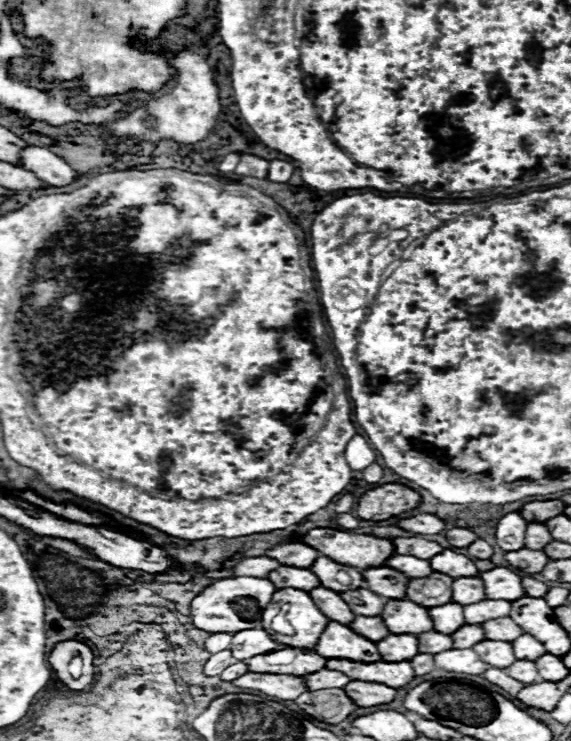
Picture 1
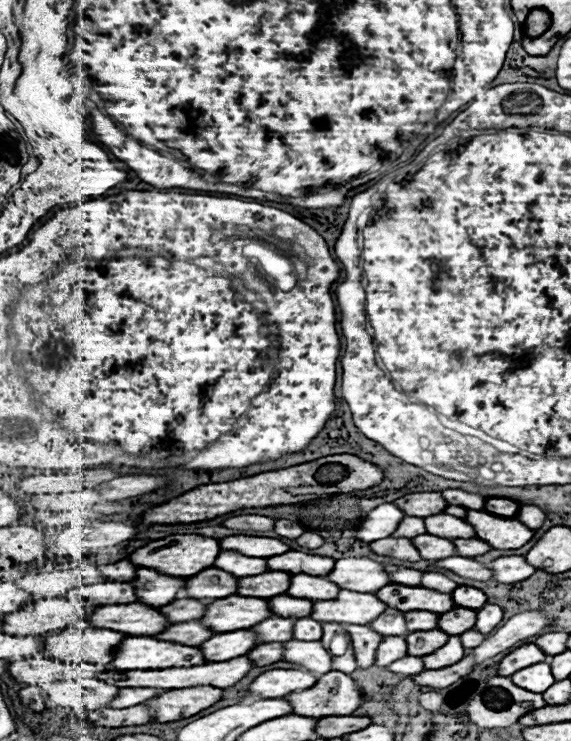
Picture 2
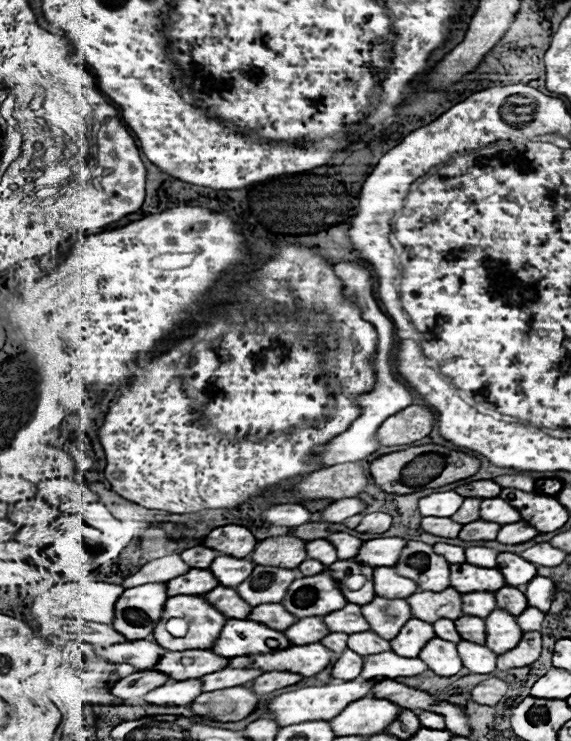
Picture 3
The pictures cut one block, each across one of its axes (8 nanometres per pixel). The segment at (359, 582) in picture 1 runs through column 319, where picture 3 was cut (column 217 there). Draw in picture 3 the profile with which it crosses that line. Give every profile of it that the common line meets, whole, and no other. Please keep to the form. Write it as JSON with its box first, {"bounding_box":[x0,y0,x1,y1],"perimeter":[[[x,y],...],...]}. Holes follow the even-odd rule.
{"bounding_box":[210,554,256,588],"perimeter":[[[222,554],[212,562],[210,572],[216,572],[216,578],[220,578],[222,584],[228,584],[234,588],[252,574],[254,566],[256,564],[250,558],[234,558],[234,556]]]}

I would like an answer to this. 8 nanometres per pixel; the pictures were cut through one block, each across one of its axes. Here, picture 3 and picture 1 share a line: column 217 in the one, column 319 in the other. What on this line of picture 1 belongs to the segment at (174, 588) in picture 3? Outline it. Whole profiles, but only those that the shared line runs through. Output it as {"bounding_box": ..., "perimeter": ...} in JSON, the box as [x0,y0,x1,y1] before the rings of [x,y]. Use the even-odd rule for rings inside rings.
{"bounding_box":[268,566,320,592],"perimeter":[[[280,566],[272,570],[268,576],[278,590],[282,588],[295,588],[309,592],[320,586],[318,576],[310,568],[294,568],[294,566]]]}

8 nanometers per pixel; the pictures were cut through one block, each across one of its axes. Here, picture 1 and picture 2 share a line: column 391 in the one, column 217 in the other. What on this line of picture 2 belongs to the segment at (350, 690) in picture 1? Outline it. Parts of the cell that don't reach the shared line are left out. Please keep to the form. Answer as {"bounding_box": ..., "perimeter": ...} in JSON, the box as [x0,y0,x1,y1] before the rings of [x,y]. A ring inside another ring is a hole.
{"bounding_box":[148,686,224,722],"perimeter":[[[192,686],[192,688],[178,688],[164,692],[156,700],[150,700],[148,704],[156,708],[154,722],[174,722],[182,718],[190,718],[204,708],[216,704],[222,700],[224,690],[214,686]]]}

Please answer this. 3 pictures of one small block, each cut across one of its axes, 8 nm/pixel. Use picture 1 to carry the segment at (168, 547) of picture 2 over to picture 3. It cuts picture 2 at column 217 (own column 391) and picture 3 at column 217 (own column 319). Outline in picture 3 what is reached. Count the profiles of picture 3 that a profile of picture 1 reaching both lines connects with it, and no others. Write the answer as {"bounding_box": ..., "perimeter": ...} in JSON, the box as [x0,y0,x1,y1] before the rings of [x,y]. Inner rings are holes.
{"bounding_box":[204,524,258,558],"perimeter":[[[228,524],[228,526],[220,526],[220,528],[212,530],[206,536],[204,546],[212,548],[212,550],[218,550],[222,554],[228,554],[228,556],[246,558],[254,550],[256,542],[258,540],[254,538],[254,534],[248,528]]]}

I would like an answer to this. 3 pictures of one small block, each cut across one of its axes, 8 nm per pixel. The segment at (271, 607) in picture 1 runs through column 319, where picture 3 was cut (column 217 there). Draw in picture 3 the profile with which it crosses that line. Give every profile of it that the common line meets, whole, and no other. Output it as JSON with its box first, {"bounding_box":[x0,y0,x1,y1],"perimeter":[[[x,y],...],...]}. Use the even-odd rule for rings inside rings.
{"bounding_box":[152,594,228,650],"perimeter":[[[178,594],[168,598],[162,620],[154,628],[152,638],[158,644],[164,644],[164,648],[168,650],[208,650],[216,642],[216,636],[220,636],[224,620],[228,618],[220,610],[216,610],[206,598],[196,594]],[[178,616],[192,616],[192,626],[184,638],[176,638],[164,628],[166,620]]]}

